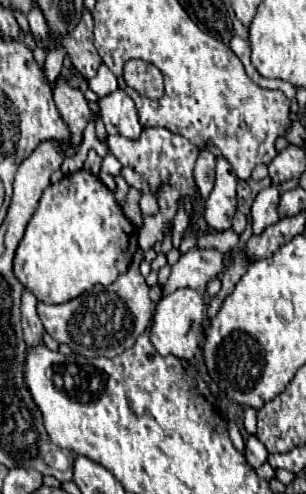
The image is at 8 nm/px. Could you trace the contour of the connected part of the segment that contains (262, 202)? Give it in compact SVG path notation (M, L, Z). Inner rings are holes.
M271 185L271 187L259 191L259 195L255 197L255 201L251 205L251 223L253 223L255 235L259 235L267 225L275 225L279 221L277 205L279 205L277 187Z

